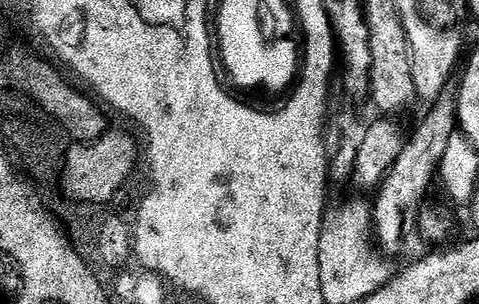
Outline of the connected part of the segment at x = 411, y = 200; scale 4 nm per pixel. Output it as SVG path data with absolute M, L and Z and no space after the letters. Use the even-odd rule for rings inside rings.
M442 91L437 100L428 105L429 113L417 124L414 132L408 133L403 154L391 166L391 170L385 175L385 181L376 189L377 201L372 201L373 213L372 235L375 244L382 253L397 252L401 243L405 240L405 227L416 225L419 211L425 201L425 191L433 184L433 178L438 175L443 154L446 153L447 144L458 131L457 122L457 97L452 91Z

